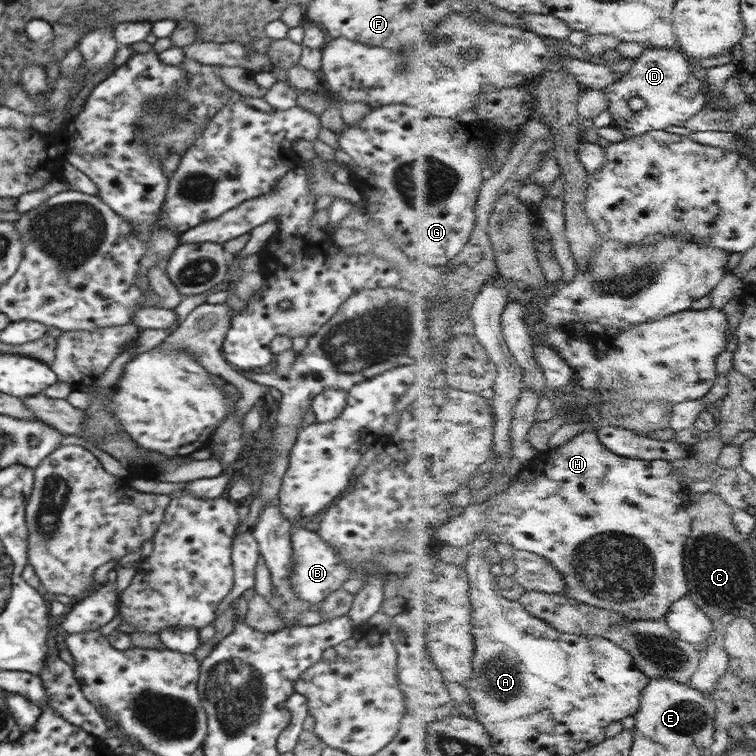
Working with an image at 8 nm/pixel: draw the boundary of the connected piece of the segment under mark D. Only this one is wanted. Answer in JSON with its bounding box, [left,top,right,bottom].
[602,48,710,139]

